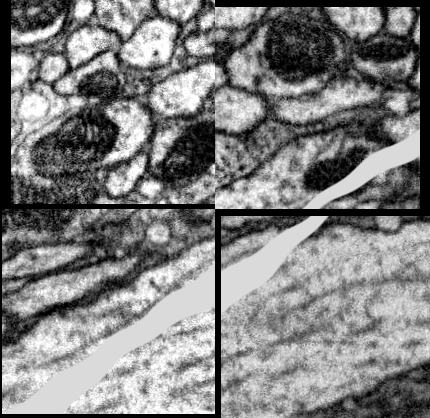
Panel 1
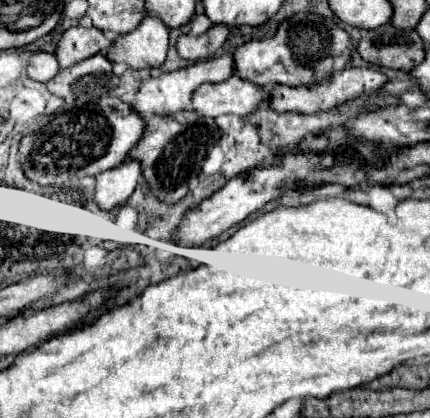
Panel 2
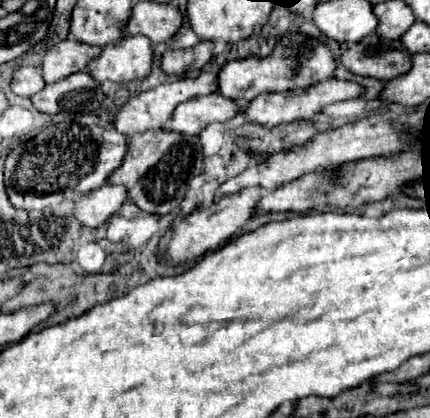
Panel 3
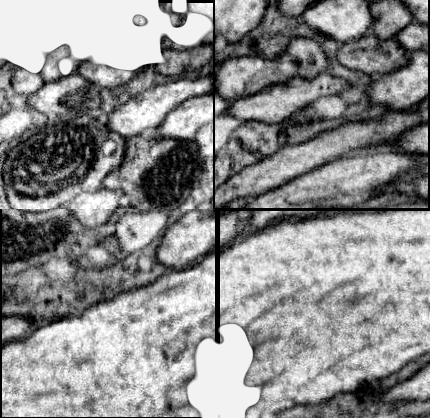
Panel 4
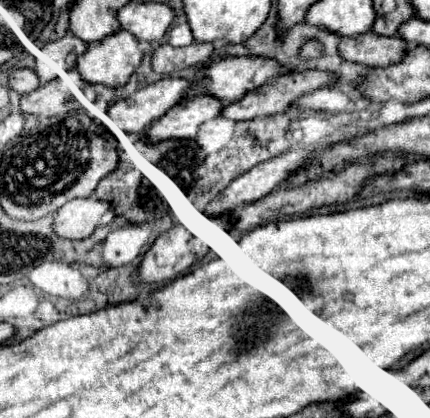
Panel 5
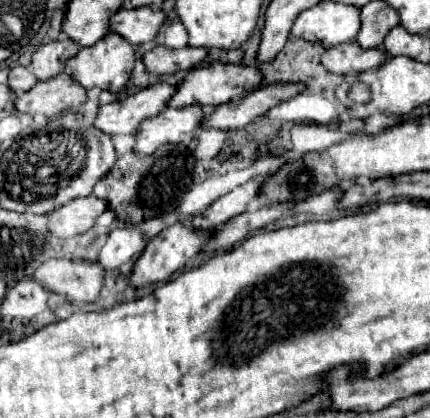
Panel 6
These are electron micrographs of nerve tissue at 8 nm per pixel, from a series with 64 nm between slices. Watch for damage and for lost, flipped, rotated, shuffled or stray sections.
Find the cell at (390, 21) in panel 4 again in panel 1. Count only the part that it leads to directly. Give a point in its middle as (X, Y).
(401, 14)

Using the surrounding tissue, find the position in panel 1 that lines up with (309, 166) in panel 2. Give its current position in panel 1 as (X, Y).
(295, 179)

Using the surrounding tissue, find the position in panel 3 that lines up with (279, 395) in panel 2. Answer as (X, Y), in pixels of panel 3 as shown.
(285, 390)

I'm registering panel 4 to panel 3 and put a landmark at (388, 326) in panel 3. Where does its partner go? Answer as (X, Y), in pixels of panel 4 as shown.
(387, 330)

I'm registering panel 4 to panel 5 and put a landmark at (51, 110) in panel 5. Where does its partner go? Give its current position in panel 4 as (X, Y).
(51, 109)

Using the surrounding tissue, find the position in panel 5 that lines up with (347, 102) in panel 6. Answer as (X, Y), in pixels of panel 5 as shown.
(355, 93)

